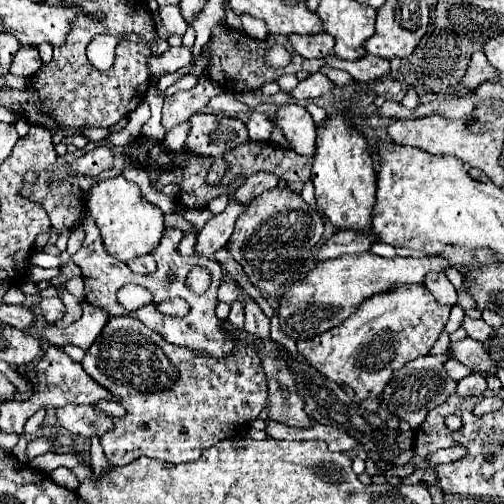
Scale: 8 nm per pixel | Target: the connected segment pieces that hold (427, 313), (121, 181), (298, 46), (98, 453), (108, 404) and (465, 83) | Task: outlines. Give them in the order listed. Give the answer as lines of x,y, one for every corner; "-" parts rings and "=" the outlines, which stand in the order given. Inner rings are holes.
424,283
396,287
396,291
384,291
384,295
374,295
372,299
366,299
364,303
360,303
356,313
352,313
342,325
322,333
322,335
316,335
308,341
300,341
298,353
322,375
326,375
328,379
334,379
334,383
338,383
340,387
346,385
354,393
360,391
362,401
378,399
380,391
384,391
384,387
390,383
392,371
398,371
400,367
404,367
408,361
412,361
416,357
428,355
430,347
436,343
436,339
440,337
440,333
448,321
450,309
452,307
448,307
448,305
436,303
434,295
428,291
428,287
=
122,175
96,183
86,193
86,205
100,227
106,251
122,263
126,263
132,257
150,253
164,233
162,211
152,203
148,203
148,199
140,193
140,187
124,179
=
318,33
318,35
290,35
288,37
294,49
304,57
304,59
314,59
314,57
326,57
332,55
334,51
334,39
328,33
=
90,439
90,443
92,443
92,447
90,447
90,459
92,459
92,469
94,469
94,473
96,473
96,475
106,473
108,467
112,467
112,465
108,463
108,459
106,459
104,453
102,453
100,439
=
100,401
100,403
94,403
94,407
100,407
102,411
108,411
108,415
114,415
114,417
124,415
124,409
116,401
=
476,51
473,53
468,71
462,79
462,89
474,89
484,81
492,81
498,77
498,71
488,63
484,51

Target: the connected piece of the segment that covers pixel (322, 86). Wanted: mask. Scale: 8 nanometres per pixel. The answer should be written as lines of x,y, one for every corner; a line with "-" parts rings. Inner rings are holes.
312,73
306,81
300,81
300,85
292,91
292,97
296,99
318,99
334,89
334,83
324,73

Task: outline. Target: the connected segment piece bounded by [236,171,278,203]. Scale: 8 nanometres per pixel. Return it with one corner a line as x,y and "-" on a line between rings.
256,173
256,175
250,175
244,185
236,191
236,199
240,203
252,203
254,197
258,197
260,193
268,191
268,189
274,189
278,185
278,177
272,175
272,173

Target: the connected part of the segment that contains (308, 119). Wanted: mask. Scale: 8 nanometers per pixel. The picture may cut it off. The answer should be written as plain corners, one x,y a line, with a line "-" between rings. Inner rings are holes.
282,105
274,117
276,125
284,131
290,147
300,155
314,155
316,145
316,125
306,107

